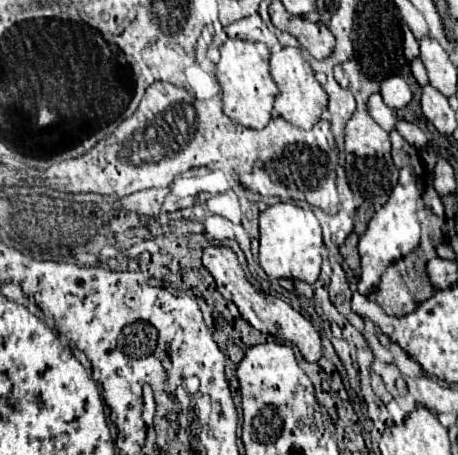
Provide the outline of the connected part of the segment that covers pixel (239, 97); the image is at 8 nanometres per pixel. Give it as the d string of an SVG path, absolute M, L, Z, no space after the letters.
M226 40L220 46L220 54L222 58L216 64L216 78L222 86L224 114L244 128L262 130L272 118L274 100L278 96L278 86L272 82L272 76L268 72L270 50L260 42Z

